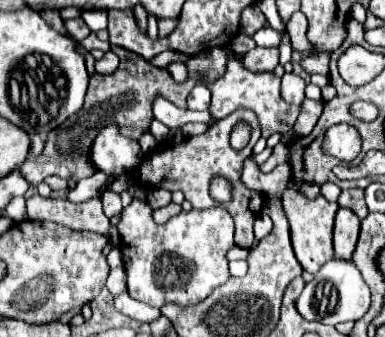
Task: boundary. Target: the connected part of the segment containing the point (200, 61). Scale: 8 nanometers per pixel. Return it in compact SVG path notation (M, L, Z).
M119 47L119 59L121 59L121 65L115 73L111 73L111 75L99 75L99 73L91 75L83 109L49 133L45 149L39 157L29 157L21 165L19 171L25 177L25 181L29 181L29 185L39 185L47 175L59 175L63 179L75 177L77 181L93 175L95 169L87 161L87 153L89 153L89 147L91 147L91 143L93 143L93 139L95 139L95 135L101 127L105 127L109 123L117 123L123 135L133 135L133 139L139 139L141 131L149 129L149 123L153 119L151 103L153 103L155 95L161 93L165 99L169 99L177 107L185 109L187 107L187 95L195 85L200 84L201 81L206 84L212 83L223 75L229 53L224 48L213 47L211 50L192 56L186 63L188 70L192 71L192 78L185 83L177 83L169 75L167 69L153 67L141 55L131 53L127 49L121 49L121 47Z

